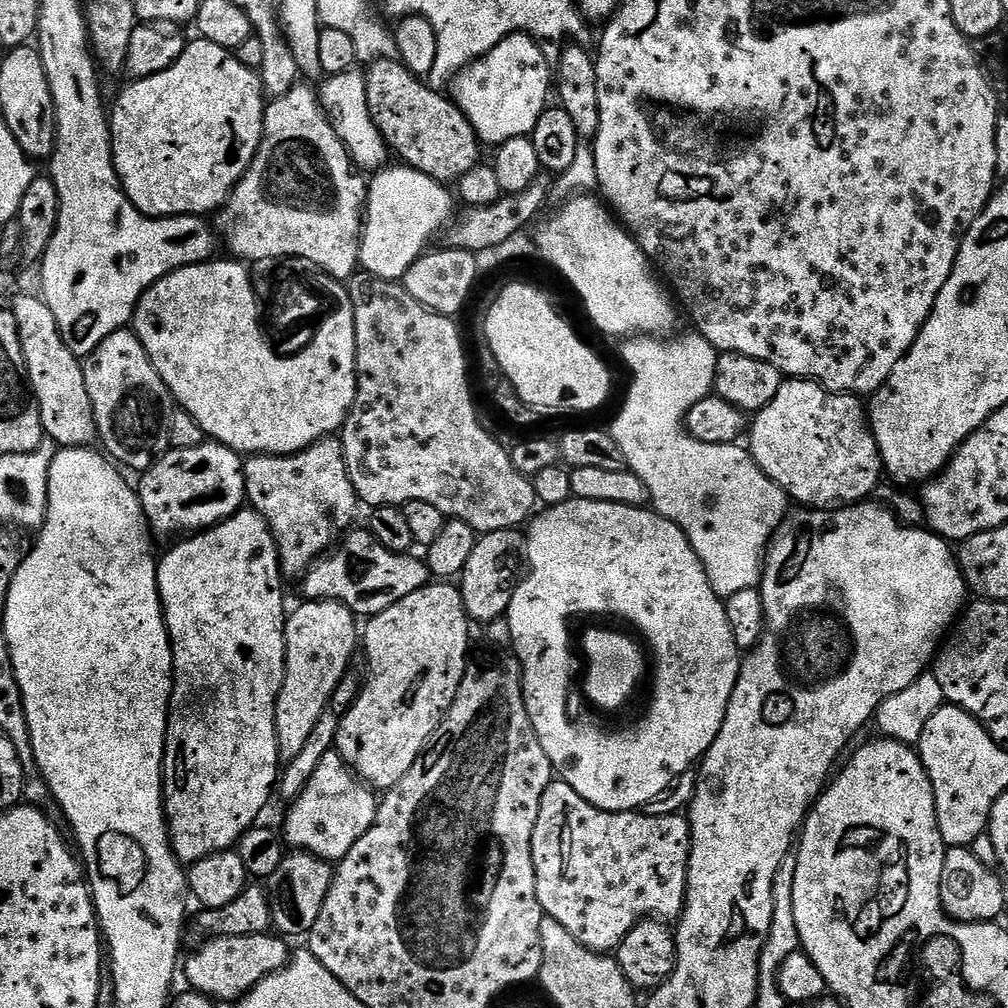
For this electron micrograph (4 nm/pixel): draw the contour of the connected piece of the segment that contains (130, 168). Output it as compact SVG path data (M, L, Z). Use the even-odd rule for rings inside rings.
M199 38L193 40L193 44L192 41L185 43L182 54L166 70L162 70L158 74L147 76L141 80L133 79L131 81L132 85L130 85L129 88L124 88L121 90L120 97L118 97L116 100L116 105L114 105L113 108L111 105L110 108L110 123L112 126L112 161L116 167L116 173L120 179L120 185L124 187L124 192L130 198L130 202L134 202L136 209L139 210L139 212L141 212L141 214L144 216L198 216L204 218L209 214L215 213L217 210L223 208L224 203L228 201L230 194L233 192L233 190L235 190L236 183L239 182L239 180L246 174L246 170L250 166L250 162L254 162L254 154L258 154L258 146L264 137L264 109L266 107L266 97L264 94L264 87L260 81L259 71L254 68L247 68L246 65L244 65L244 63L237 58L235 51L223 48L222 46L214 46L214 42L210 42L209 40L201 40Z

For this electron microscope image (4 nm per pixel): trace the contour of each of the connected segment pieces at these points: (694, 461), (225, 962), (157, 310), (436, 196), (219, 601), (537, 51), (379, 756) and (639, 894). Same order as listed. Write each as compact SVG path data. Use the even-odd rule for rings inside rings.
M677 335L675 338L638 336L623 341L624 364L632 371L632 385L616 421L610 425L610 431L614 442L618 442L618 450L626 454L627 471L642 478L651 507L659 516L665 516L682 529L694 554L698 554L702 562L713 593L727 598L738 594L738 590L759 585L766 549L786 515L786 497L760 469L747 447L739 443L698 442L698 438L689 434L686 427L689 410L697 402L702 402L702 398L713 395L718 355L715 346L706 342L704 336L691 335Z
M259 932L245 936L214 936L195 949L192 957L182 964L182 976L188 979L187 987L214 1002L239 1002L258 982L285 968L290 959L289 941L279 934ZM188 960L188 961L187 961Z
M221 258L209 259L206 264L195 264L180 268L176 272L171 272L168 276L162 277L154 286L150 286L144 291L144 296L136 304L136 313L130 321L131 331L142 342L150 362L154 362L154 370L166 382L166 386L172 391L172 399L198 426L202 426L205 437L209 441L225 444L230 450L239 452L245 457L250 456L289 456L295 452L301 452L304 448L315 444L317 440L331 437L339 433L344 427L344 420L348 416L348 411L352 408L354 394L356 393L356 339L354 338L354 310L352 309L352 299L347 294L341 295L341 300L328 313L324 324L324 332L319 332L316 336L316 344L304 352L297 360L276 360L272 352L268 352L264 340L260 340L258 331L258 319L252 316L252 307L257 307L258 292L252 282L252 272L243 263L235 259L220 260Z
M385 167L375 173L366 188L366 211L362 217L360 238L360 268L371 276L400 282L403 281L406 270L410 270L416 259L424 255L431 245L428 243L435 238L436 231L438 236L441 229L453 219L454 211L452 212L452 196L448 193L451 191L445 185L413 168L392 167Z
M245 506L245 507L243 507L243 508L241 508L241 509L240 509L240 511L238 511L238 512L235 512L235 513L234 513L234 514L233 514L233 515L232 515L232 516L231 516L231 518L230 518L230 519L229 519L229 520L223 520L223 522L221 522L221 523L220 523L220 524L215 524L215 526L214 526L214 527L213 527L213 528L205 528L205 529L204 529L204 531L202 531L202 532L198 532L198 533L195 533L195 534L192 534L192 535L189 535L189 536L188 536L188 537L187 537L187 538L184 538L184 539L181 539L181 540L184 540L184 541L182 541L182 542L181 542L181 544L176 544L176 545L174 545L174 546L173 546L173 548L172 548L172 549L170 549L170 550L169 550L169 552L168 552L168 553L166 553L166 554L165 554L165 556L164 556L164 557L163 557L163 556L162 556L162 555L161 555L161 556L160 556L160 557L159 557L159 560L158 560L158 563L157 563L157 565L156 565L156 581L157 581L157 582L158 582L158 590L159 590L159 591L160 591L160 605L162 605L162 606L163 606L163 608L164 608L164 624L165 624L165 625L166 625L166 627L168 627L168 637L169 637L169 638L170 638L170 642L171 642L171 643L172 643L172 697L171 697L171 698L170 698L170 706L169 706L169 707L168 707L168 729L167 729L167 730L166 730L166 746L165 746L165 747L164 747L164 815L165 815L165 817L166 817L166 819L167 819L167 822L168 822L168 837L169 837L169 838L170 838L170 842L171 842L171 843L172 843L172 852L173 852L173 853L174 853L174 855L175 855L175 856L176 856L176 858L177 858L177 860L179 860L179 861L180 861L180 863L181 863L181 865L184 865L184 866L191 866L191 865L193 865L193 864L197 864L197 862L198 862L198 861L199 861L199 860L201 860L201 859L202 859L202 858L206 858L206 857L207 857L207 856L209 856L209 855L210 855L210 854L214 854L214 853L215 853L215 852L227 852L227 851L229 851L229 850L232 850L232 849L235 849L235 848L236 848L236 847L237 847L237 845L239 845L239 843L240 843L240 840L241 840L241 839L242 839L242 838L243 838L243 836L244 836L244 833L245 833L245 832L247 832L247 831L248 831L248 829L249 829L249 828L251 828L251 827L253 827L253 825L255 825L255 824L256 824L256 823L257 823L257 821L259 821L259 820L256 820L256 819L258 819L258 818L259 818L259 816L260 816L260 815L262 815L262 814L263 814L263 812L264 812L264 807L266 807L266 806L267 806L267 804L268 804L268 799L270 799L270 798L271 798L271 796L272 796L272 792L273 792L273 796L274 796L274 789L275 789L275 788L276 788L276 787L277 787L277 784L278 784L278 777L279 777L279 775L280 775L280 773L281 773L281 771L282 771L282 761L281 761L281 758L280 758L280 751L279 751L279 750L278 750L278 738L277 738L277 737L276 737L276 699L277 699L277 698L278 698L278 694L279 694L279 693L280 693L280 687L281 687L281 686L282 686L282 682L283 682L283 681L284 681L284 663L285 663L285 662L286 662L286 638L285 638L285 637L284 637L284 626L285 626L285 623L286 623L286 611L285 611L285 612L284 612L284 592L283 592L283 588L284 588L284 584L283 584L283 582L284 582L284 583L285 583L285 581L284 581L284 580L283 580L283 579L282 579L282 573L281 573L281 570L280 570L280 560L279 560L279 556L278 556L278 555L277 555L277 553L276 553L276 547L275 547L275 544L274 544L274 542L273 542L273 538L272 538L272 535L271 535L271 532L270 532L270 531L269 531L269 529L268 529L268 524L267 524L267 523L265 523L265 521L264 521L264 520L263 520L263 519L262 519L262 518L261 518L261 516L260 516L260 515L259 515L259 514L257 514L257 513L256 513L256 511L255 511L255 510L253 510L253 509L252 509L252 508L251 508L251 507L248 507L248 506Z
M524 32L507 36L494 50L468 64L450 85L450 98L474 126L481 145L499 146L510 138L531 137L538 120L549 107L548 92L554 88L554 72L544 57L541 41Z
M429 582L424 587L414 590L414 594L406 594L402 602L394 602L390 610L382 610L382 614L371 617L368 624L362 628L362 652L368 655L368 668L372 673L366 676L360 689L360 697L355 700L349 708L348 713L339 717L340 729L336 732L335 751L339 752L348 764L349 768L373 790L387 790L393 788L402 778L406 778L406 770L414 766L414 762L424 753L424 747L429 738L434 734L434 730L442 722L442 718L450 710L454 698L458 694L458 686L464 677L464 671L468 669L470 663L470 651L468 652L468 627L470 621L468 611L464 608L464 603L460 597L460 589L452 582Z
M559 778L553 779L550 786L546 786L546 794L542 794L542 806L538 806L538 822L534 826L534 838L532 839L532 857L534 858L534 874L538 886L538 902L542 906L545 916L554 918L570 938L582 942L592 952L601 954L615 953L616 947L634 930L639 920L655 918L665 922L679 921L680 913L684 910L686 898L686 886L688 885L688 859L690 858L690 846L692 835L687 819L680 814L666 814L665 816L648 816L642 810L634 812L607 812L582 798L578 790Z

